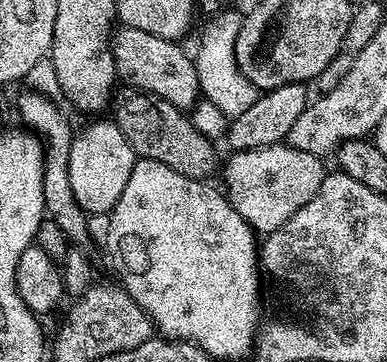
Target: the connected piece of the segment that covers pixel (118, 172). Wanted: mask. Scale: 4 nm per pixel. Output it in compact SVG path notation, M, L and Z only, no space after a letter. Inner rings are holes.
M95 119L92 125L87 125L83 130L76 132L71 138L71 150L69 151L69 187L73 187L73 195L77 198L77 203L89 215L95 213L103 213L102 215L110 214L112 207L117 203L117 199L121 199L121 191L125 191L125 183L129 183L129 175L133 175L133 167L137 163L137 158L133 147L129 143L129 139L125 139L125 135L121 135L121 131L115 125L114 120L107 119L107 121L99 121L103 119Z

